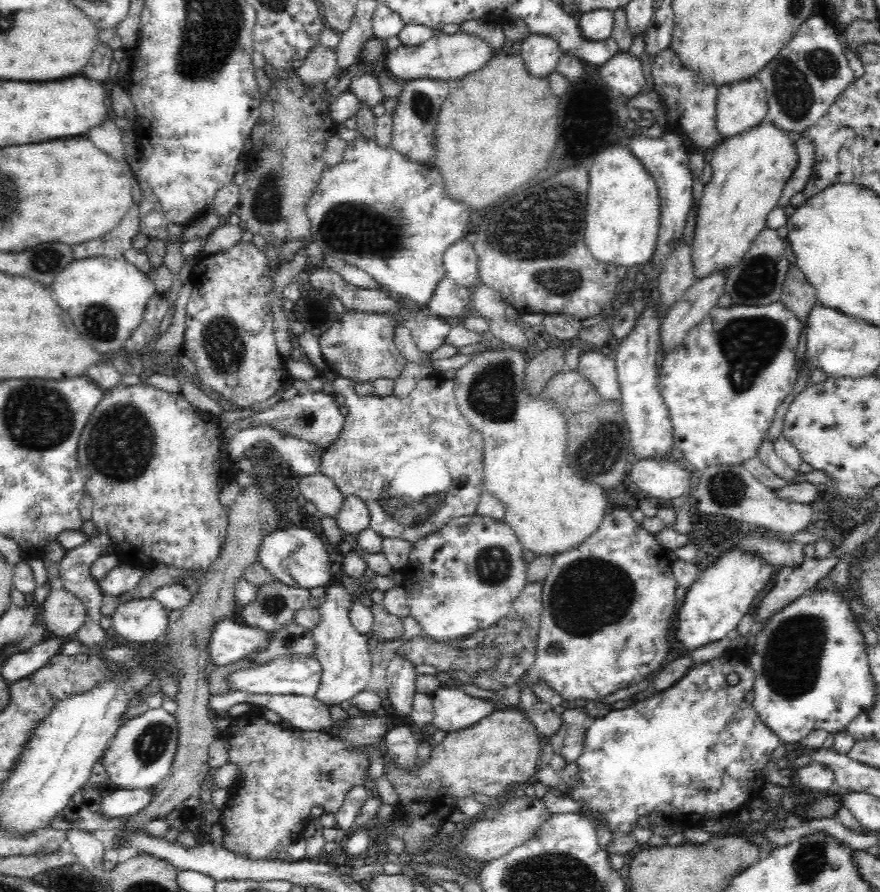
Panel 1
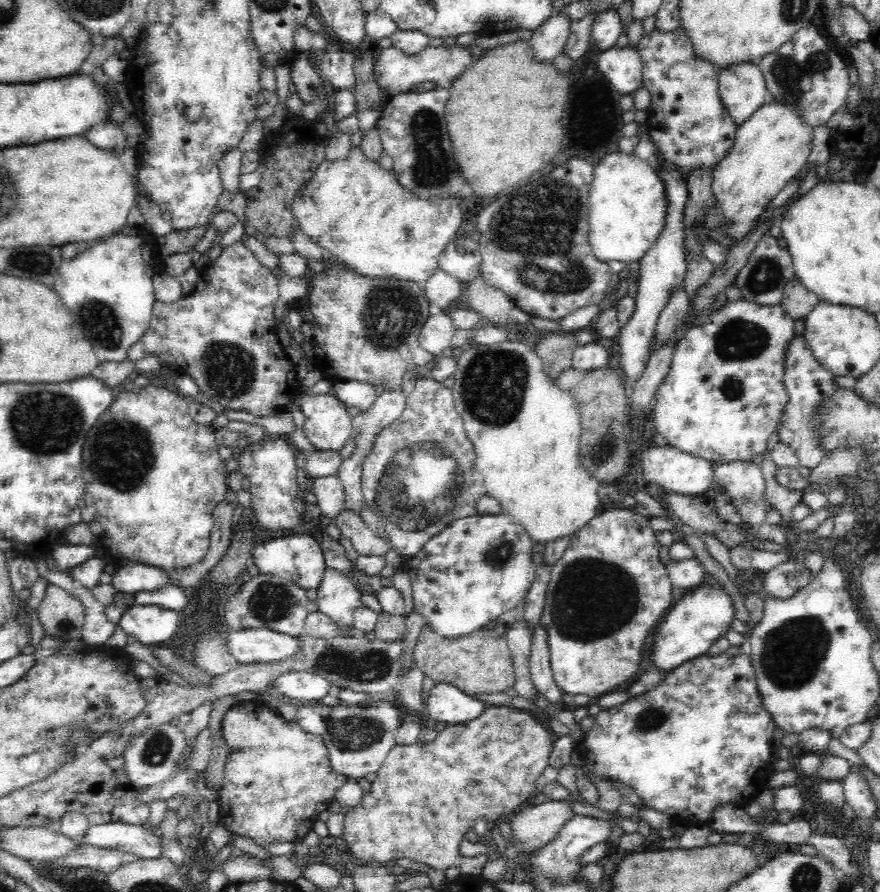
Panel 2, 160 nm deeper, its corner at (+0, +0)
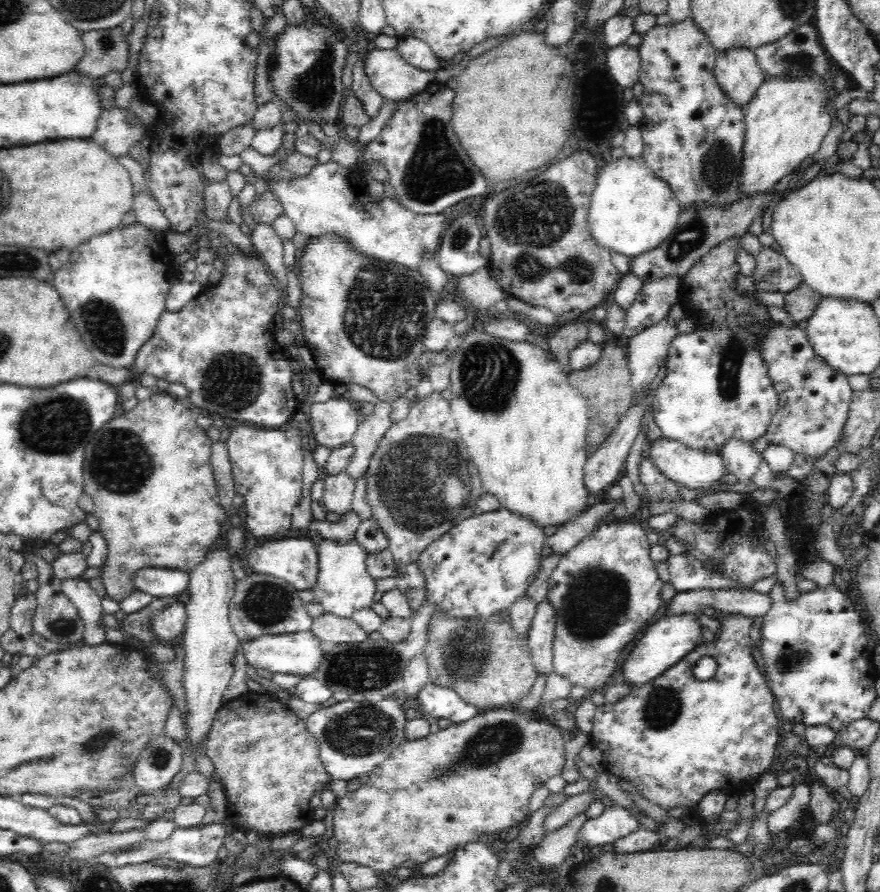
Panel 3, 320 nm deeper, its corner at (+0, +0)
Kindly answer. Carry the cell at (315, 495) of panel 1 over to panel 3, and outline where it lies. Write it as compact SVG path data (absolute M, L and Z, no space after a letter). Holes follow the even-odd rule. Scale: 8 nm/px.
M346 471L325 476L325 489L321 500L329 512L342 515L351 510L355 482Z

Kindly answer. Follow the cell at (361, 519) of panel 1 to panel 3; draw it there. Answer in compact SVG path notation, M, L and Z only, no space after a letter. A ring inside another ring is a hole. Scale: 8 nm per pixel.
M378 402L375 404L374 415L366 417L365 422L358 425L357 431L351 438L355 453L346 472L356 481L369 468L369 461L377 449L379 440L390 427L391 404Z

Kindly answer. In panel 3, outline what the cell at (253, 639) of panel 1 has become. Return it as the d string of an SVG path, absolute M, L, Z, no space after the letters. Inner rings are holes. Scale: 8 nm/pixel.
M311 630L290 635L260 635L240 646L244 650L249 668L264 668L272 674L292 674L302 678L313 676L326 656L322 650L322 640L318 640Z

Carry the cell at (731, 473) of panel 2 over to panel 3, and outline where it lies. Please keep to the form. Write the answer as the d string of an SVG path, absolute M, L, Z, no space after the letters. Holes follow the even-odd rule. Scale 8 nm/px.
M740 438L726 440L723 448L720 448L720 455L724 458L726 472L749 479L757 472L762 461L752 443Z

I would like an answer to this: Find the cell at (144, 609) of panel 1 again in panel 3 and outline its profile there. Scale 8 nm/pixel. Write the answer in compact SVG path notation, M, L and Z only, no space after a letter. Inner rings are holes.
M183 602L158 611L152 619L151 626L156 641L166 643L172 638L176 638L185 629L186 621L187 612Z

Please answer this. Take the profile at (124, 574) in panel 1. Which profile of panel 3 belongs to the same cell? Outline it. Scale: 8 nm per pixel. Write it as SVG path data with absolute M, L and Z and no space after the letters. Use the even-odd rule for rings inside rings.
M142 568L134 573L133 583L134 588L153 597L184 596L188 586L188 573L163 568Z

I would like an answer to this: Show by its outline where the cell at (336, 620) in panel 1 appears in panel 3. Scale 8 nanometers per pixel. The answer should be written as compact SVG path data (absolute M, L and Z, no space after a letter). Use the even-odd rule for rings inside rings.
M354 538L350 540L321 539L316 546L318 554L318 572L314 587L311 588L314 604L320 604L324 613L351 619L354 612L365 607L371 607L374 603L374 594L377 591L376 579L370 576L366 559L369 552L358 544Z

